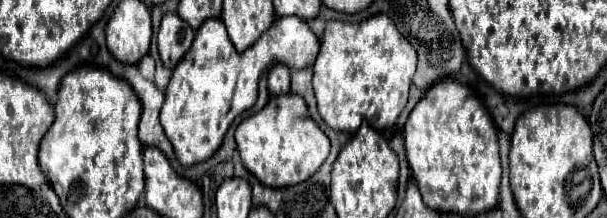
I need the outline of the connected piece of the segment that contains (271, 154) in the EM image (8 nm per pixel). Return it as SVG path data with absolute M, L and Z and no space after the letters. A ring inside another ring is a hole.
M286 93L270 97L266 107L236 127L236 149L244 167L264 185L280 189L302 183L322 167L330 153L330 139L310 117L306 101L300 95Z

